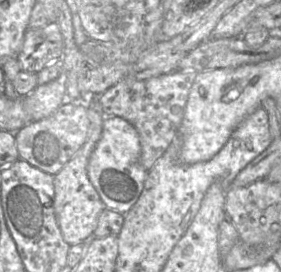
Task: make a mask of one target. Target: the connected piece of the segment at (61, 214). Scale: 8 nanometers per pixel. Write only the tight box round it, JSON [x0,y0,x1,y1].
[53,96,105,246]

